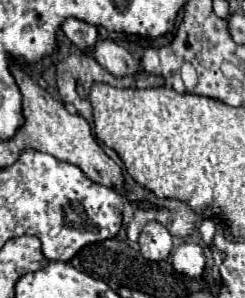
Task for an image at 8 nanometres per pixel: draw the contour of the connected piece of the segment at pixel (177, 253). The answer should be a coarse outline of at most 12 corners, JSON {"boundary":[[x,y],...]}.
{"boundary":[[197,243],[173,251],[173,269],[185,277],[199,277],[205,253]]}

